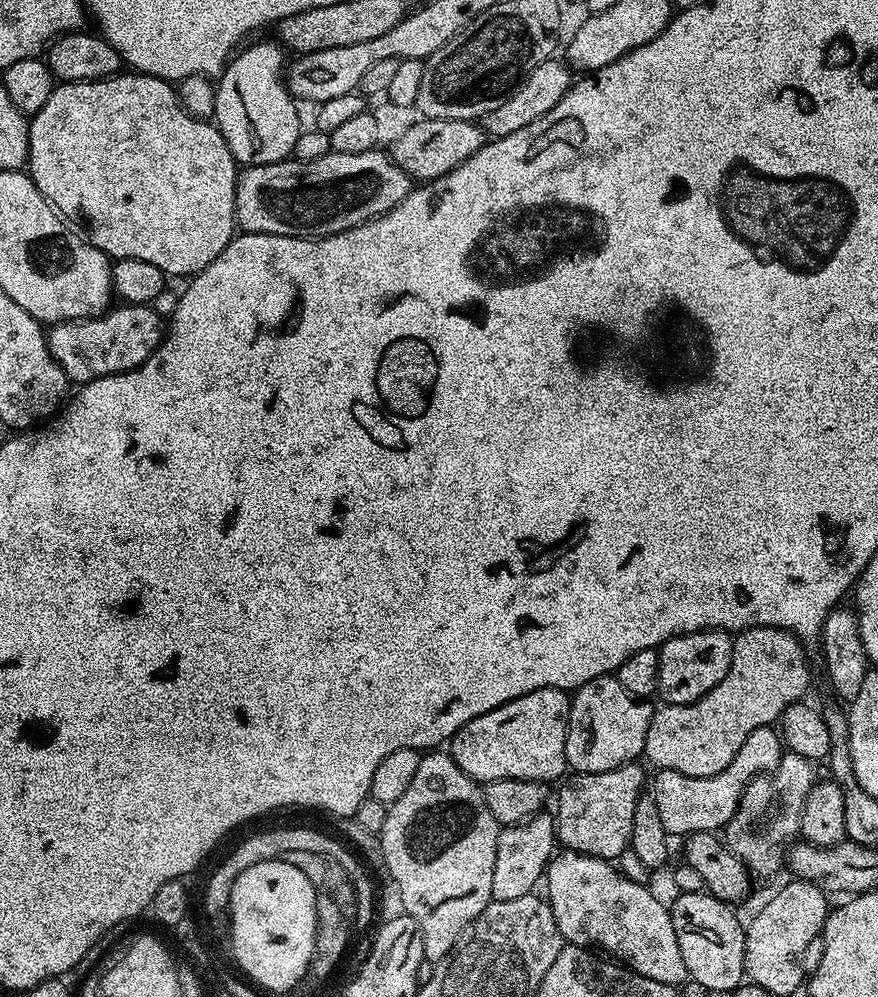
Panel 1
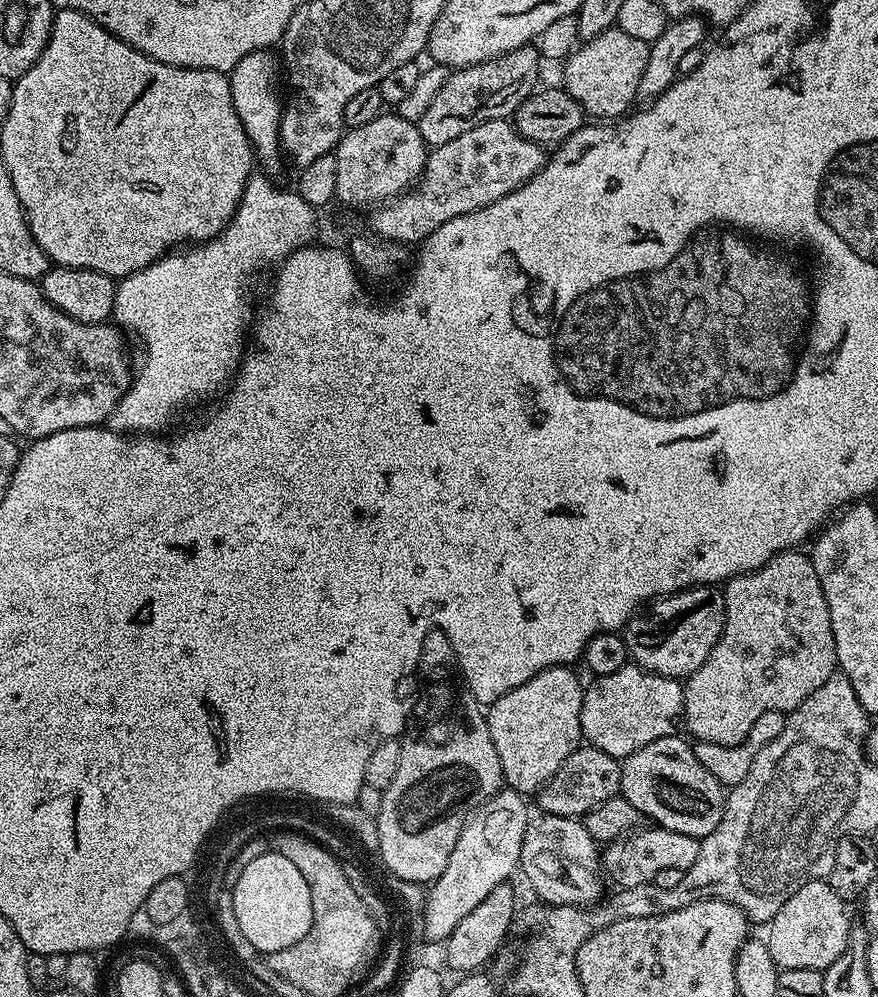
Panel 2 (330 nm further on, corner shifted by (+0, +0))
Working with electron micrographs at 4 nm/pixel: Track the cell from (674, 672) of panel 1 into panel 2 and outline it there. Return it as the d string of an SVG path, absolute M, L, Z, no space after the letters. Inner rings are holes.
M716 586L683 588L671 596L659 597L632 617L622 629L631 663L655 676L683 681L706 662L726 622L724 593ZM648 608L648 609L647 609ZM645 611L645 612L644 612ZM644 612L644 613L643 613Z

